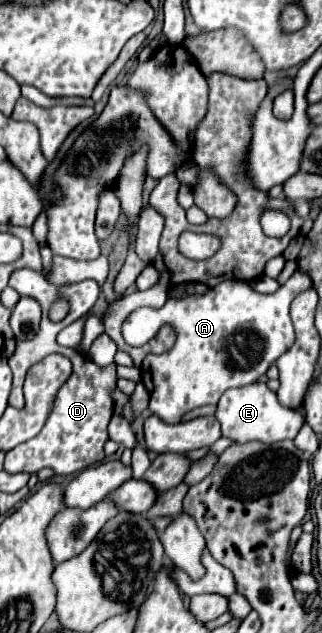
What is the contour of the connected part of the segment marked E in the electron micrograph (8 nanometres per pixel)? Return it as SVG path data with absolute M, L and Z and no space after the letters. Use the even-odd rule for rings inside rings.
M250 383L240 389L228 389L216 407L216 419L222 425L222 435L234 443L264 441L276 443L284 439L294 439L304 424L304 418L294 409L280 405L276 393L266 387L266 383Z

